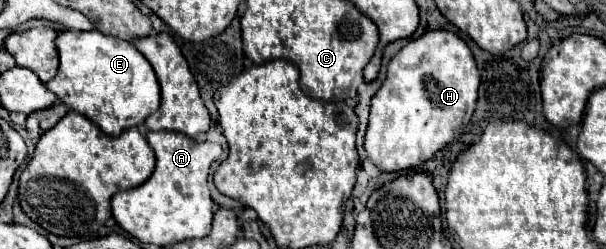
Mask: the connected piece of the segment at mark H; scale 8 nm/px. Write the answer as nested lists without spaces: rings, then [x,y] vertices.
[[[430,30],[410,40],[388,64],[388,76],[372,98],[366,154],[384,172],[402,172],[430,160],[468,124],[478,96],[480,72],[472,50],[454,32]]]

